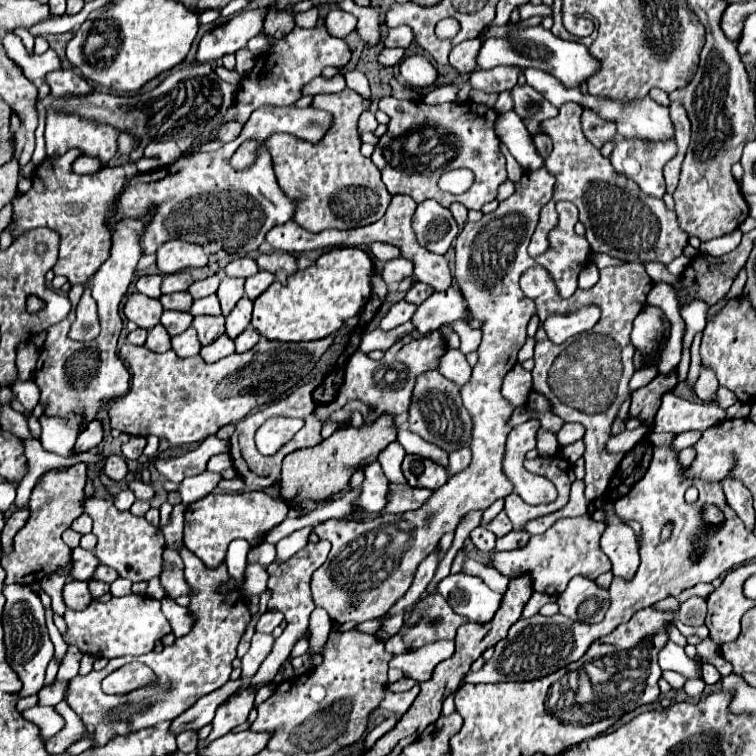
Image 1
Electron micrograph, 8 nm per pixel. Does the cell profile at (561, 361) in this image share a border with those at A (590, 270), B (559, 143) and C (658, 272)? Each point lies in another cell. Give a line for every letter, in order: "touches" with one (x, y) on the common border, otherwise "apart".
A: touches (593, 285)
B: touches (634, 262)
C: touches (647, 274)

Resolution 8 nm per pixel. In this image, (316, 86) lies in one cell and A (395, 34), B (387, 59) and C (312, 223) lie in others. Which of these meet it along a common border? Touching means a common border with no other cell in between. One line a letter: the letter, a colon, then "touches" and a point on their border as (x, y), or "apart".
A: apart
B: apart
C: touches (329, 92)

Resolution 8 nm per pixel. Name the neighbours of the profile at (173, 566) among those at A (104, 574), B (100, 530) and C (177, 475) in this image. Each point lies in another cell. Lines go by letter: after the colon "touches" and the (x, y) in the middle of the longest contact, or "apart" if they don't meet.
A: apart
B: touches (161, 562)
C: apart

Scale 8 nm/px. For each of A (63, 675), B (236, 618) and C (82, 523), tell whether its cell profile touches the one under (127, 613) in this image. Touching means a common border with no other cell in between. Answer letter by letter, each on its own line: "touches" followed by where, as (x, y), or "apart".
A: touches (77, 648)
B: touches (130, 655)
C: apart

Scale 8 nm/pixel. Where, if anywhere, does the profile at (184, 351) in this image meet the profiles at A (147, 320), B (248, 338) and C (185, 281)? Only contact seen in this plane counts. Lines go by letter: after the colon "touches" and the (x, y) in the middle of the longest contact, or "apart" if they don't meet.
A: apart
B: apart
C: apart

